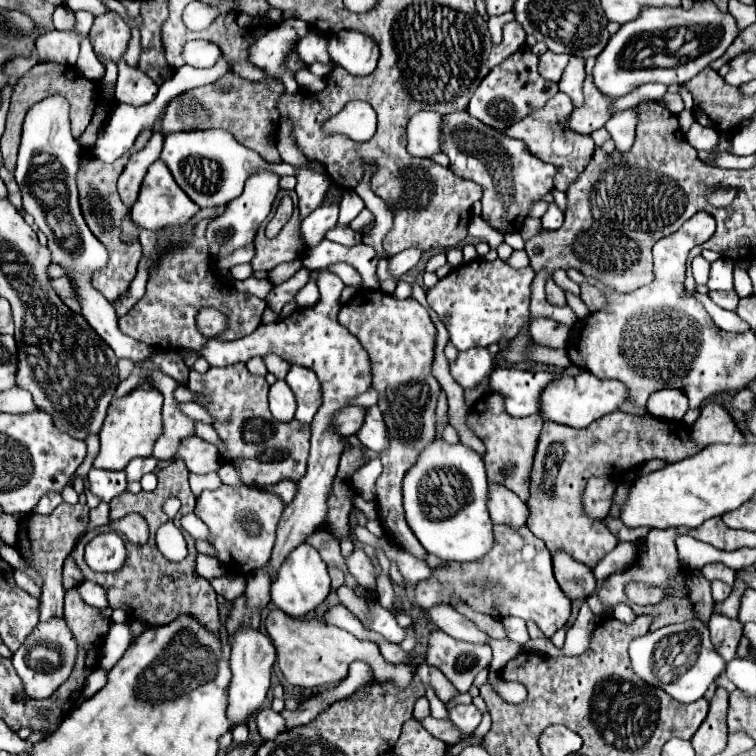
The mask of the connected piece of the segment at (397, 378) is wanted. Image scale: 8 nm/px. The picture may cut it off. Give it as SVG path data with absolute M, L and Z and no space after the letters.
M358 290L338 314L340 324L344 324L352 334L356 334L370 354L372 362L372 386L380 392L378 408L384 412L388 424L390 448L380 452L384 472L376 482L376 500L380 506L380 522L386 536L392 536L398 546L424 560L426 552L420 548L420 542L408 528L402 508L402 480L404 472L416 464L416 456L430 444L434 438L436 422L436 402L440 384L432 376L432 358L434 358L434 334L436 328L426 312L416 300L396 300L394 296L382 290Z

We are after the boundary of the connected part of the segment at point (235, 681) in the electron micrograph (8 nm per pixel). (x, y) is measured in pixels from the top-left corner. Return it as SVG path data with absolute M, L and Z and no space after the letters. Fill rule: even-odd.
M242 628L240 632L236 632L236 638L232 642L232 656L230 656L232 682L230 682L230 696L228 696L228 710L226 710L230 728L248 724L248 720L254 718L254 714L264 704L264 698L270 688L270 674L272 674L274 660L276 660L276 652L268 636L250 628L248 630Z

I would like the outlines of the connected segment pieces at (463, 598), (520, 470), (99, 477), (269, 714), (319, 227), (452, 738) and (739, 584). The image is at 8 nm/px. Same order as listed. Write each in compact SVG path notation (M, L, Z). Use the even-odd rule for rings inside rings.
M494 526L494 548L484 560L468 564L448 562L446 566L432 570L432 576L416 586L416 604L426 610L438 604L452 604L450 596L490 618L518 616L522 620L532 620L548 638L570 618L570 600L552 574L550 552L528 528L512 530Z
M488 392L470 408L466 424L486 446L482 460L486 464L488 480L502 482L508 490L516 492L522 500L528 500L530 470L532 470L532 462L534 462L536 446L538 446L538 436L540 436L544 420L540 416L512 418L504 408L504 396L498 392Z
M92 468L88 472L88 480L90 480L90 490L92 494L100 496L104 502L110 502L114 496L122 494L126 490L126 472L124 470L96 470Z
M260 710L256 714L256 724L258 724L258 730L262 732L262 742L276 740L282 732L290 730L286 726L286 720L274 710Z
M334 202L322 204L316 212L304 218L300 224L300 236L304 242L304 250L318 246L324 240L326 232L336 226L336 220L338 220L338 204Z
M426 718L426 720L422 720L422 726L432 734L432 736L436 736L438 740L442 740L444 744L448 744L448 746L454 746L454 744L458 744L460 740L462 740L462 734L460 734L460 730L454 726L454 724L450 724L448 720L436 720L436 718Z
M736 580L736 582L734 582L734 588L732 588L732 592L730 592L730 596L728 596L726 600L722 600L722 602L716 602L714 608L712 608L712 612L720 612L720 614L724 614L724 616L728 616L728 618L738 618L740 594L744 594L744 590L746 590L746 584L744 584L742 580Z

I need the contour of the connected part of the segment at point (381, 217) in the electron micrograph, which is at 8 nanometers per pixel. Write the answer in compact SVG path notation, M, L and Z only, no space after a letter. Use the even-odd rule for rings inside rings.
M364 178L362 184L356 186L356 194L364 200L366 208L376 216L376 226L372 228L372 232L368 232L368 234L364 236L362 242L374 246L376 252L378 252L378 256L384 258L382 240L386 238L386 234L388 234L390 228L392 228L392 210L390 210L390 206L388 206L388 202L384 202L382 198L378 198L378 196L368 188L366 178Z

